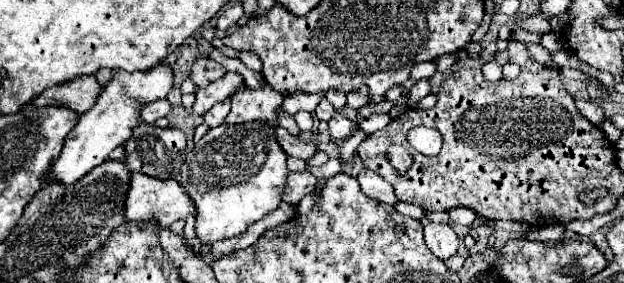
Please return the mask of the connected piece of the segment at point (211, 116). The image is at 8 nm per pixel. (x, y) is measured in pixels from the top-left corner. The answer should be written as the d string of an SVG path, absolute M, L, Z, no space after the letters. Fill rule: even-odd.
M226 98L224 102L218 102L216 106L212 106L206 114L204 114L204 120L210 128L216 128L220 124L224 124L224 118L226 114L230 112L230 98Z

